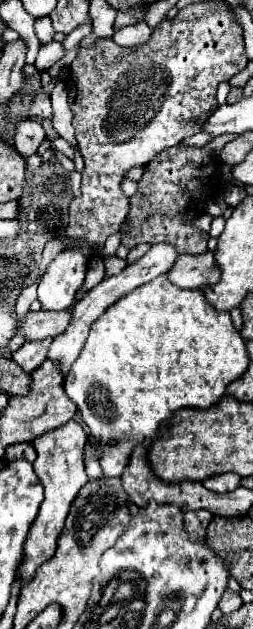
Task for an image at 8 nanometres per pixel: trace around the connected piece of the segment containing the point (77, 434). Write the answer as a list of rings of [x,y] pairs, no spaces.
[[[69,420],[63,426],[45,432],[43,436],[33,440],[33,448],[37,450],[37,460],[35,460],[35,472],[41,478],[41,484],[45,486],[45,500],[39,508],[39,514],[29,528],[29,538],[25,540],[25,558],[21,558],[21,566],[17,568],[17,578],[21,580],[21,586],[25,586],[37,572],[37,568],[49,560],[55,554],[57,538],[65,526],[65,518],[69,514],[71,502],[81,490],[81,486],[89,480],[83,468],[83,446],[87,442],[85,430]]]

